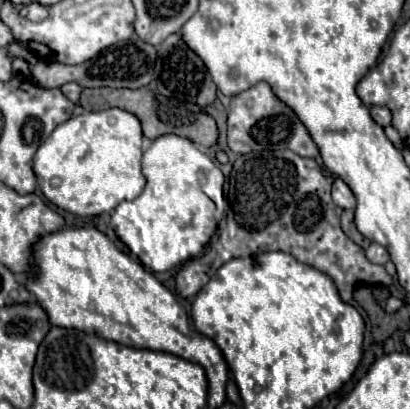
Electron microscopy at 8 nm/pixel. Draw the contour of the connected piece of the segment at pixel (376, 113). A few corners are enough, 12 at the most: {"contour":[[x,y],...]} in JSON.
{"contour":[[369,106],[371,118],[379,126],[391,124],[391,112],[385,106]]}

